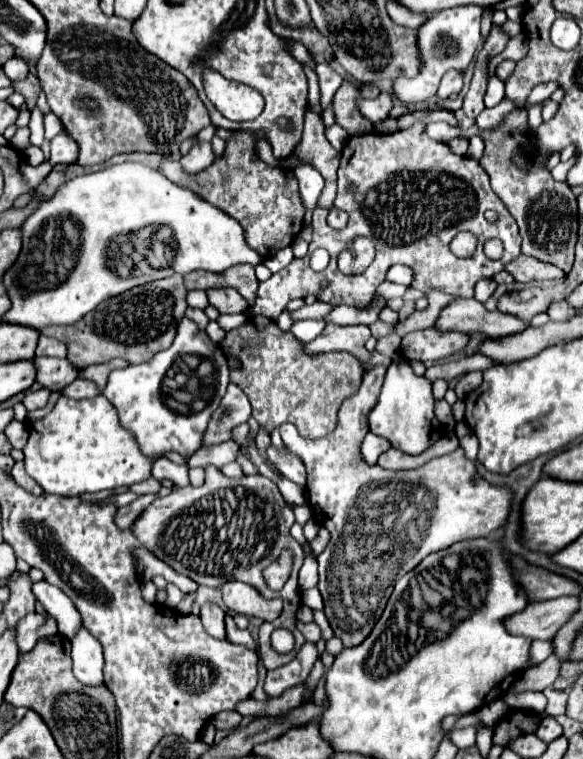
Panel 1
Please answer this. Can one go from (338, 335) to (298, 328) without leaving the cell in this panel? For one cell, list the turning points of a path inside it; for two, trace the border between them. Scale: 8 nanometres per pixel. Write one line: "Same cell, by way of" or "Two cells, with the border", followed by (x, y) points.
Two cells, with the border (305, 345), (308, 344), (308, 342), (312, 342), (312, 340), (315, 340), (321, 334), (321, 331), (326, 327), (326, 322)

